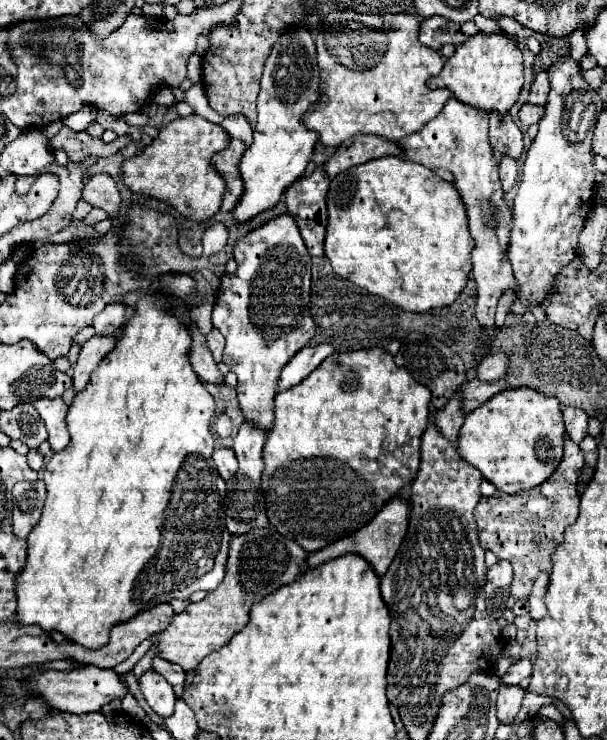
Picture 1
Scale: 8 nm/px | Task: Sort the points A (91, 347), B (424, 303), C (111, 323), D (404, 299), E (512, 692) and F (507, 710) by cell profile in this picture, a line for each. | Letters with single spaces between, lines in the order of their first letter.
A
B D
C
E F

